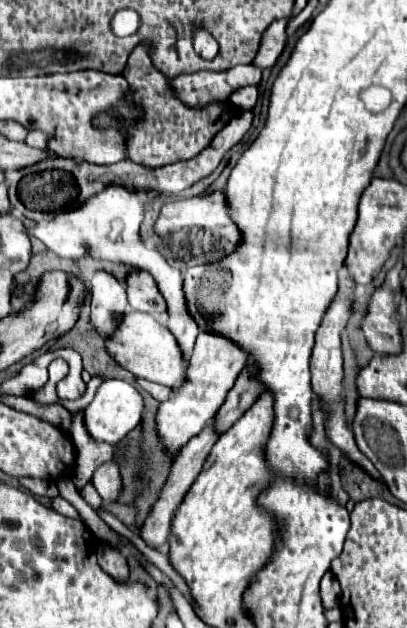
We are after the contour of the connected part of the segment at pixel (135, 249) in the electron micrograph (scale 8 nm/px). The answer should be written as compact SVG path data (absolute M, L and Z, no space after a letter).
M109 186L95 198L89 198L83 206L57 214L51 222L39 224L31 234L37 236L51 252L55 252L61 258L75 260L83 256L87 250L91 256L101 260L113 260L113 262L127 262L133 266L139 266L141 270L147 270L155 276L155 282L159 282L159 290L163 290L169 306L169 322L167 326L179 338L179 346L183 346L183 354L187 358L191 356L195 338L197 338L197 320L187 308L185 292L183 292L183 278L181 272L167 264L167 260L153 250L151 246L145 246L145 242L139 236L139 226L143 220L143 206L137 200L137 194L131 190L125 190L121 186Z

